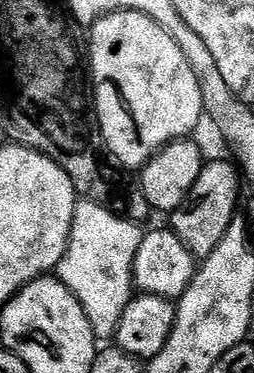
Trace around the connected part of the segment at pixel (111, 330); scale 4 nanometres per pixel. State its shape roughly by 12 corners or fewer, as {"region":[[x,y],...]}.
{"region":[[80,201],[58,278],[97,340],[134,297],[141,228]]}

